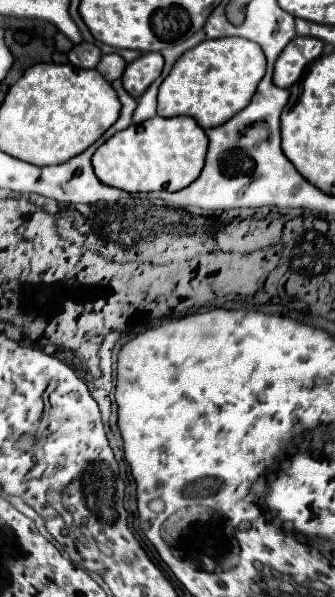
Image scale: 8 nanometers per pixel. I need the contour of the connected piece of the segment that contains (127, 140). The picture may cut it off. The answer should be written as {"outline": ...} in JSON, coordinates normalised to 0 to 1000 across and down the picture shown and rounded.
{"outline":[[[466,194],[340,224],[281,255],[275,278],[299,305],[376,322],[531,322],[597,295],[615,248],[621,231],[579,198]]]}

